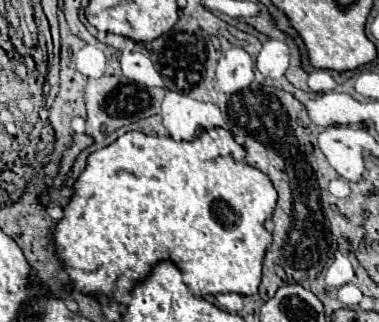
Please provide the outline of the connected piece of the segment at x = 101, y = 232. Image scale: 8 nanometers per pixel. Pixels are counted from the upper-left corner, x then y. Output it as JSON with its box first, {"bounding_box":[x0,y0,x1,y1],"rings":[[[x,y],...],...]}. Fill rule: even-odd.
{"bounding_box":[52,129,276,305],"rings":[[[226,129],[204,131],[198,139],[192,139],[192,141],[174,141],[172,137],[158,137],[158,135],[146,135],[140,131],[130,131],[122,137],[118,137],[108,147],[90,153],[82,175],[76,179],[76,183],[72,187],[74,189],[72,197],[64,205],[64,215],[56,223],[54,235],[52,235],[56,257],[60,259],[64,271],[68,273],[72,287],[78,289],[82,295],[102,295],[110,301],[126,305],[130,301],[130,293],[132,293],[134,285],[144,281],[156,263],[172,261],[180,269],[184,283],[196,297],[206,297],[206,295],[216,295],[216,293],[254,295],[260,285],[264,253],[272,243],[272,233],[266,229],[266,223],[272,219],[272,211],[276,207],[276,189],[272,187],[272,181],[262,171],[250,167],[244,161],[244,155],[246,155],[246,151],[234,141],[232,133]]]}

